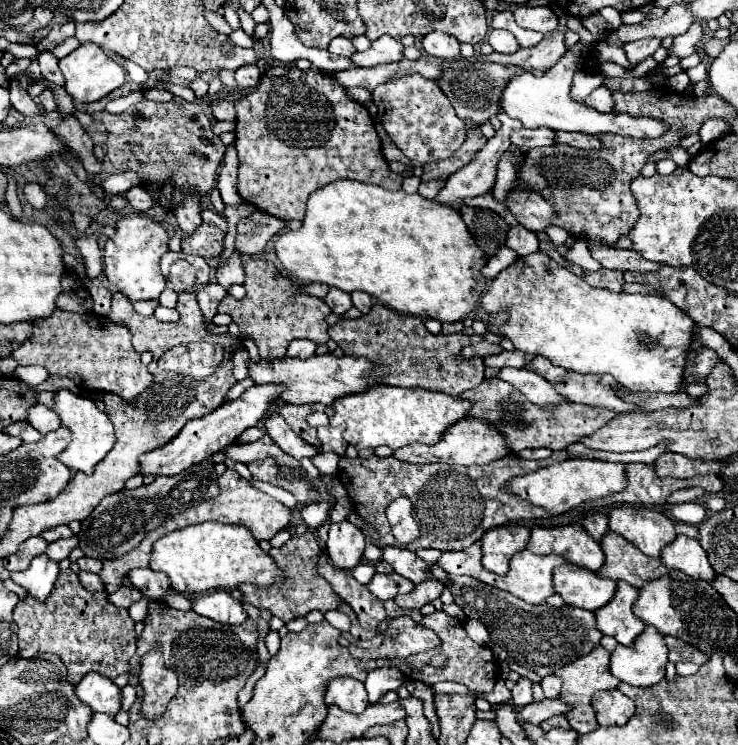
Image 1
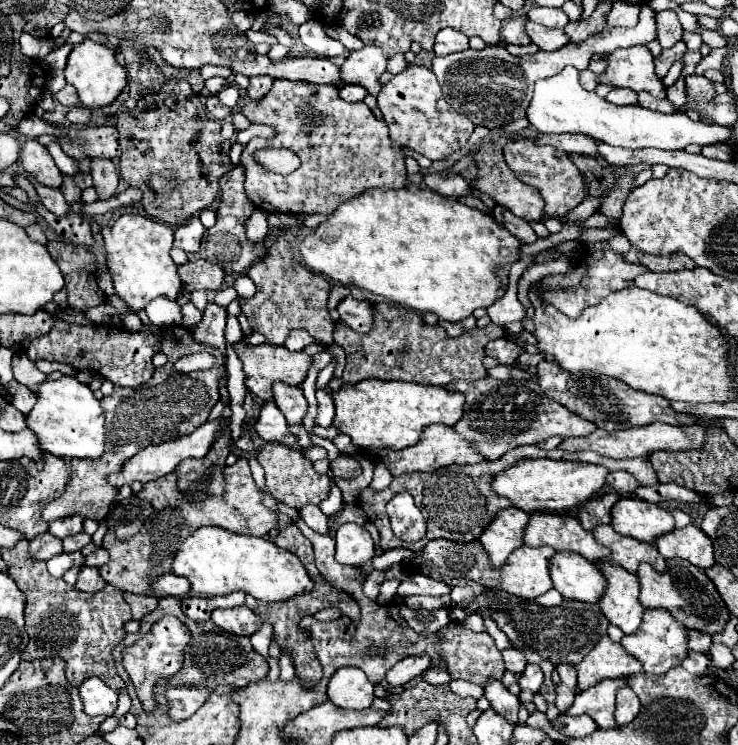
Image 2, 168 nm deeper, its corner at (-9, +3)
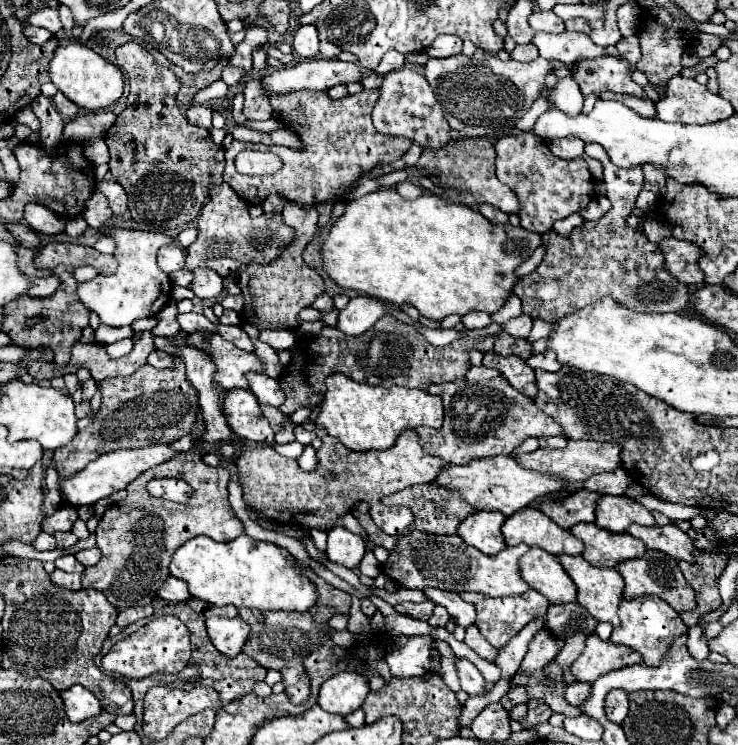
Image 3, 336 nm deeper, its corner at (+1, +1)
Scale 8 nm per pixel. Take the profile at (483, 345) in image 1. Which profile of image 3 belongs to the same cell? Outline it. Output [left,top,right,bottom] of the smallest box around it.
[482,352,538,398]

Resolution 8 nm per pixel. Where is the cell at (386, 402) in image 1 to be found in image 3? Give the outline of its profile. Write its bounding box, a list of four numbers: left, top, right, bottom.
[316,374,442,452]

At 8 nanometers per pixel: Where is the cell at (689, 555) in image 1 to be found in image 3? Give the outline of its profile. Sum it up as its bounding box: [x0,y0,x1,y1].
[628,524,694,560]

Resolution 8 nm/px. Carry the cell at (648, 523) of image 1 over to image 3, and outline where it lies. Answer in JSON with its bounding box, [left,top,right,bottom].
[596,496,654,532]

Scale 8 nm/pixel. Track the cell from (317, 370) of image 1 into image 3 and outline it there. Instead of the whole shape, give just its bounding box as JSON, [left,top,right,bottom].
[182,332,262,390]

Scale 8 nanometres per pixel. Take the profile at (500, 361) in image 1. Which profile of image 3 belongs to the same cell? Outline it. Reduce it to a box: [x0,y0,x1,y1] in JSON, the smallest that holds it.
[526,350,562,372]

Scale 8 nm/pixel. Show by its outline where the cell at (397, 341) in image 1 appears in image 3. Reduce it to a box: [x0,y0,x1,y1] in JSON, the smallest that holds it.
[278,316,472,416]

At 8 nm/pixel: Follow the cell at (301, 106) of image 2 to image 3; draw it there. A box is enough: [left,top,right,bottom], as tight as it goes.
[224,90,410,204]

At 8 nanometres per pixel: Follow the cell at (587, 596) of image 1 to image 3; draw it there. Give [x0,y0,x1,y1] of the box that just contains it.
[520,548,576,604]

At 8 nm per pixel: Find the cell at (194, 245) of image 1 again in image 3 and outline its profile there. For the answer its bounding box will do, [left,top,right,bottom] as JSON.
[184,184,296,278]

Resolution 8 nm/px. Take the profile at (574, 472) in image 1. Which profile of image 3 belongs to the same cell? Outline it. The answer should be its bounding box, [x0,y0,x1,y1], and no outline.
[434,456,564,516]

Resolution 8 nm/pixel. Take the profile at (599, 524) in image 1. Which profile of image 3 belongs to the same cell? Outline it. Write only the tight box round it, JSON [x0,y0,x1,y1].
[540,490,600,528]

